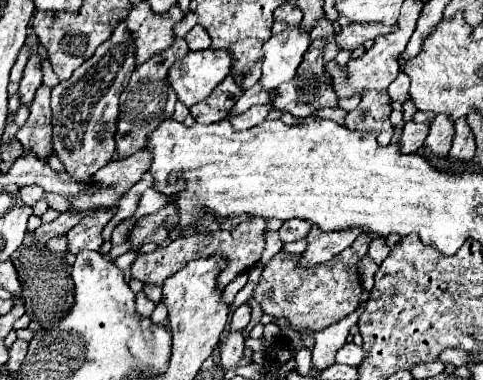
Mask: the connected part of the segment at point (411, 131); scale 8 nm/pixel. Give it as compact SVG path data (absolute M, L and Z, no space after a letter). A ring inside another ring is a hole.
M408 121L404 125L404 133L402 133L402 139L400 139L400 149L404 153L416 153L424 145L424 139L428 135L428 129L430 129L428 123Z

